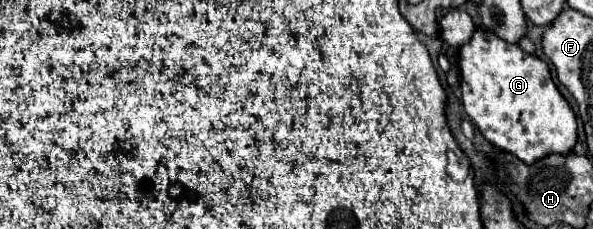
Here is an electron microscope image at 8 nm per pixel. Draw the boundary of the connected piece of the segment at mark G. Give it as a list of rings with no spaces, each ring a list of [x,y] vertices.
[[[475,28],[471,40],[457,52],[457,68],[461,74],[465,112],[493,146],[511,152],[525,164],[531,164],[549,154],[569,154],[573,150],[577,142],[575,112],[553,84],[549,66],[541,58],[523,52],[517,44],[509,44],[495,34],[485,32],[483,28]]]

